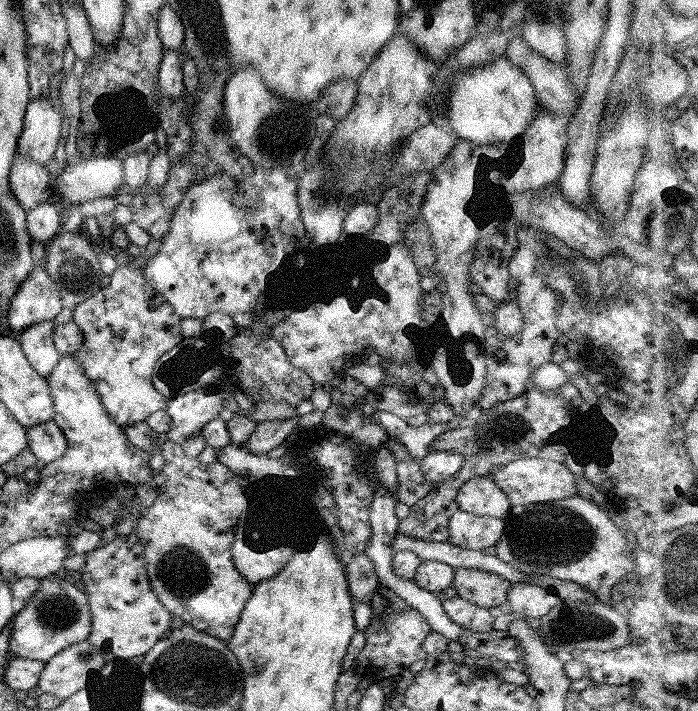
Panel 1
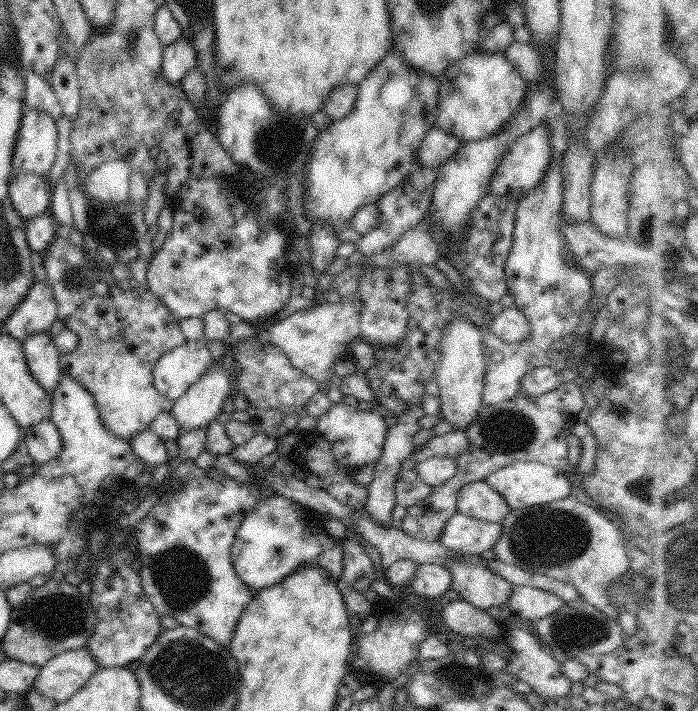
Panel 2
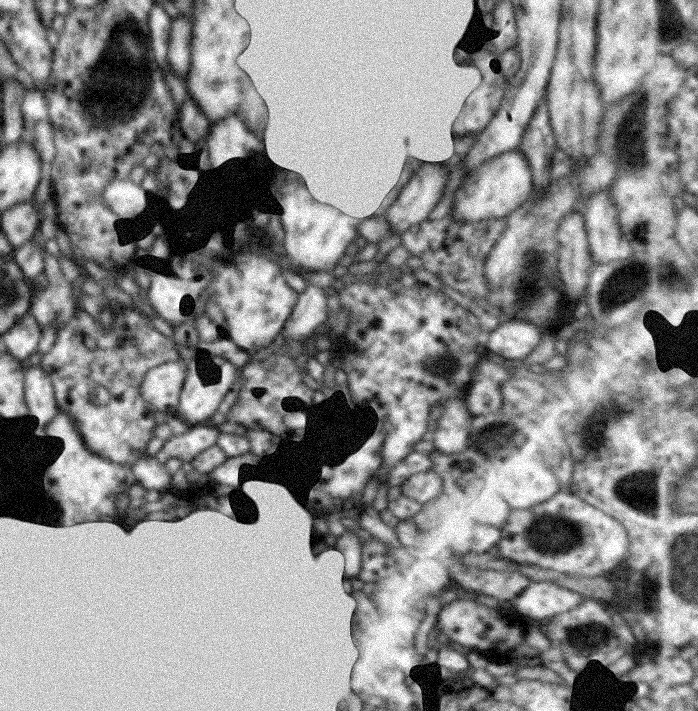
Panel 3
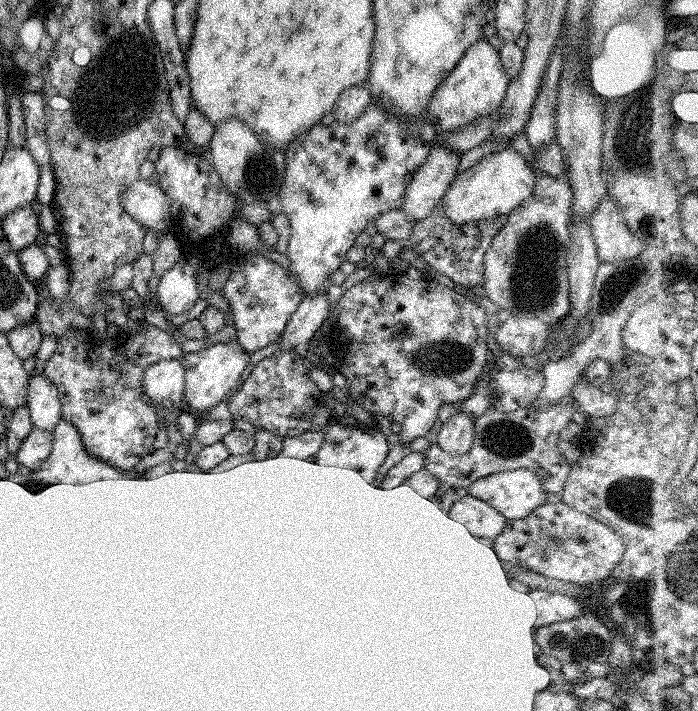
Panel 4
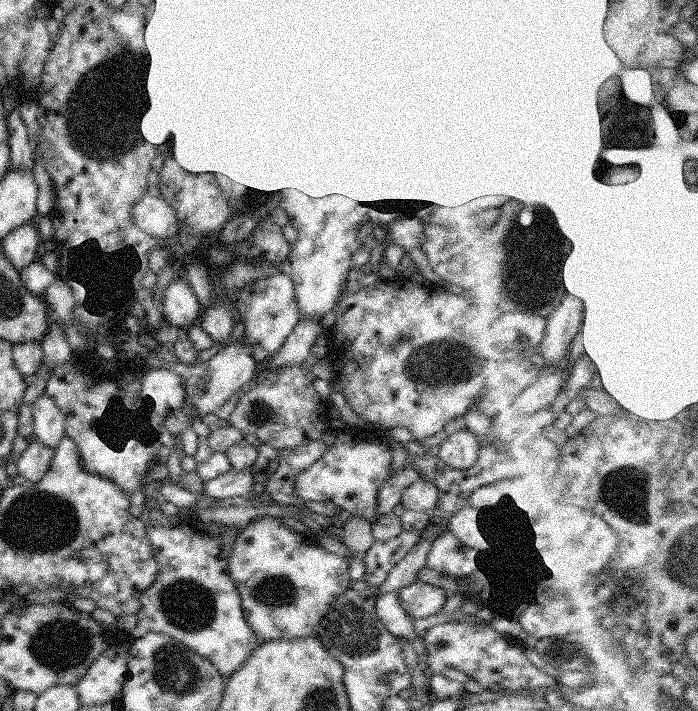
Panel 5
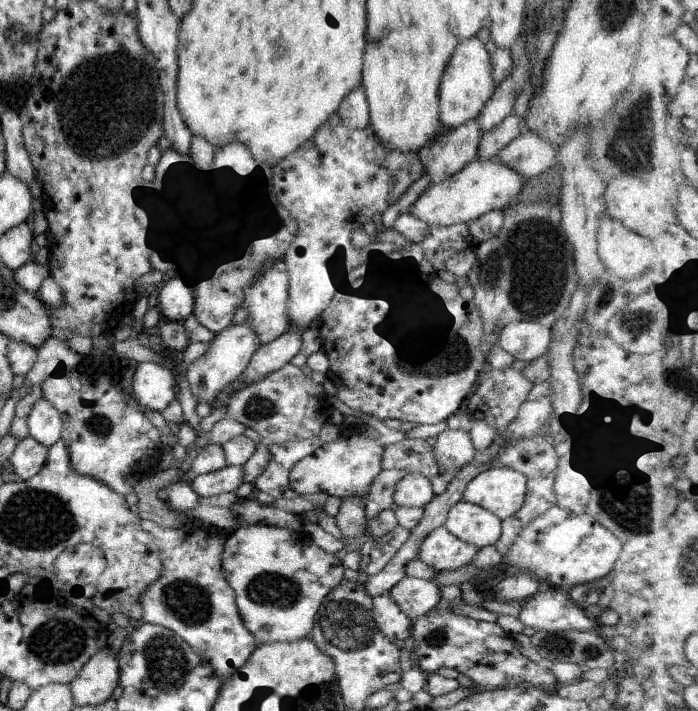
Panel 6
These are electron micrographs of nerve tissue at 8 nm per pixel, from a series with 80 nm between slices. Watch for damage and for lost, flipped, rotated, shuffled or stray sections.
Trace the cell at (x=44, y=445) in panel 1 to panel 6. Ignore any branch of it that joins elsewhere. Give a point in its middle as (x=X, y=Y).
(x=27, y=460)

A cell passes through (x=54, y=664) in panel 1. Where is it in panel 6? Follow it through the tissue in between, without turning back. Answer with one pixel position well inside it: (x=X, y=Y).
(x=47, y=709)

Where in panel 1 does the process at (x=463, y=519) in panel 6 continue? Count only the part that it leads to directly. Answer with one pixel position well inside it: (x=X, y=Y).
(x=481, y=496)

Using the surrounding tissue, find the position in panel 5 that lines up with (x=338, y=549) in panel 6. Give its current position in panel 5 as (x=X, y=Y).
(x=342, y=557)

